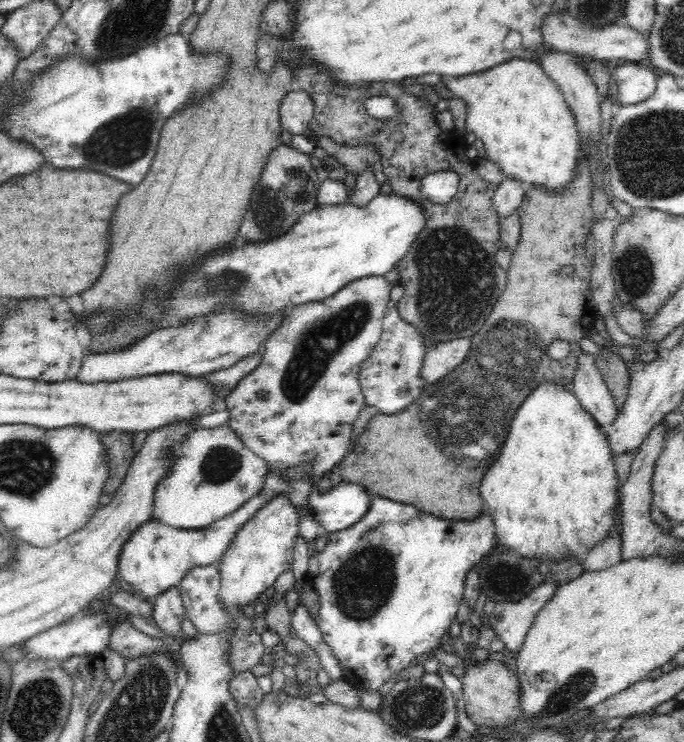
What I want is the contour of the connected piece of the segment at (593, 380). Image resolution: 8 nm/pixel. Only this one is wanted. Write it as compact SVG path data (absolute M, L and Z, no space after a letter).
M582 351L576 365L572 382L576 399L600 428L612 425L617 418L618 409L614 405L615 400L608 391L603 374L594 363L594 357Z

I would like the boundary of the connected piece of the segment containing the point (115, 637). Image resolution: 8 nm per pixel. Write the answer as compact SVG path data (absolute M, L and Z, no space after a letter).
M128 621L111 622L111 633L107 644L110 650L116 650L122 659L138 659L151 652L164 650L166 640L154 638L136 630Z

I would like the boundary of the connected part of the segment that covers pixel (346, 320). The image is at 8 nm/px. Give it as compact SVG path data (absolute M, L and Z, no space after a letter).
M384 276L360 277L328 298L294 306L265 340L266 349L260 356L260 366L240 380L226 396L221 405L230 415L226 425L240 436L248 451L265 460L273 472L308 463L307 478L316 485L348 455L354 445L353 424L365 406L359 368L380 340L393 285Z

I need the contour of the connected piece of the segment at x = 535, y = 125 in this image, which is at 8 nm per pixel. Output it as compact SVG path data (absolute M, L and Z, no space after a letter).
M512 58L508 62L498 64L494 68L489 68L488 70L468 75L460 76L452 79L443 79L442 84L446 88L450 89L454 96L460 99L464 99L467 108L467 117L465 118L465 127L463 128L464 136L467 138L480 138L484 144L486 158L500 164L500 171L504 176L510 177L516 181L524 182L529 186L537 186L538 188L543 188L544 190L549 190L549 192L554 192L554 190L562 190L568 186L568 182L575 178L576 160L578 160L578 148L580 144L579 134L576 128L575 118L572 111L569 109L567 102L562 96L561 90L558 85L544 72L544 69L540 67L534 61L522 58Z

